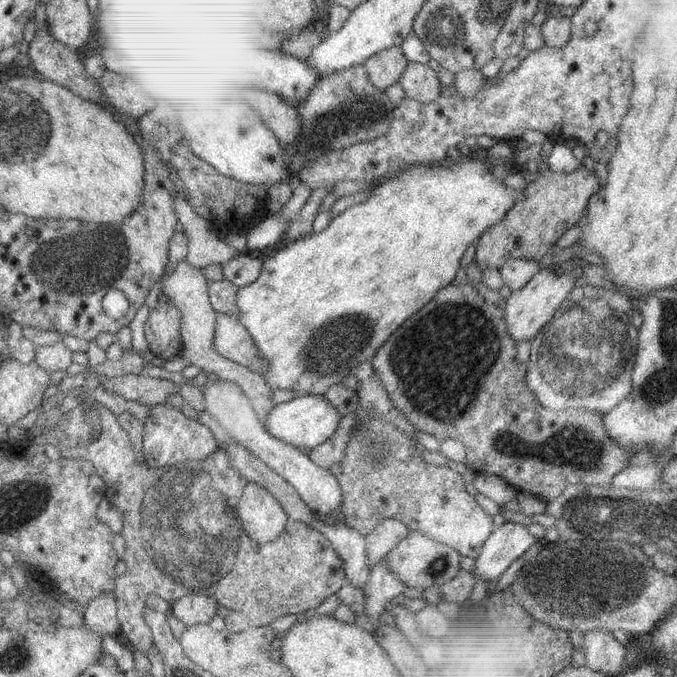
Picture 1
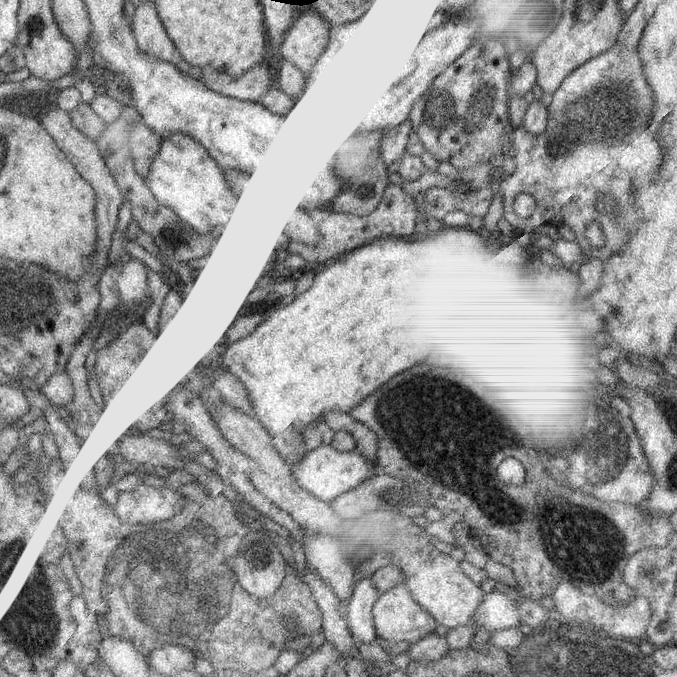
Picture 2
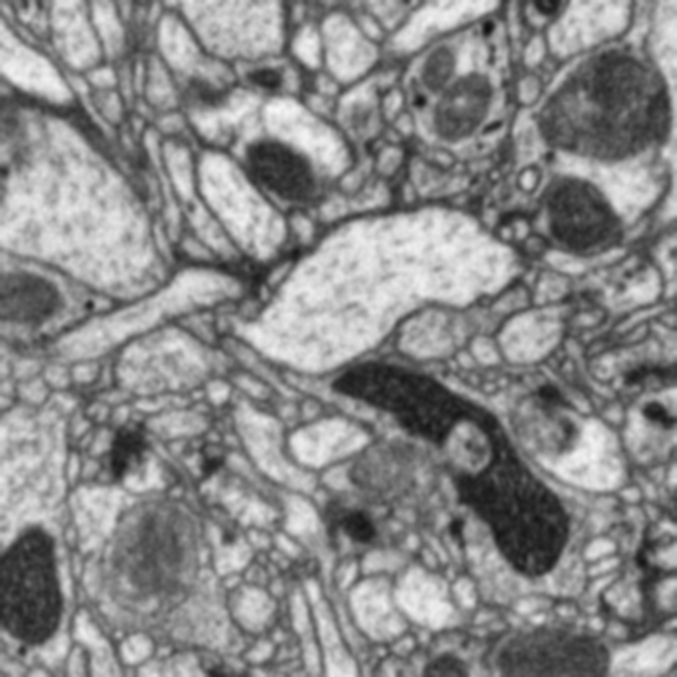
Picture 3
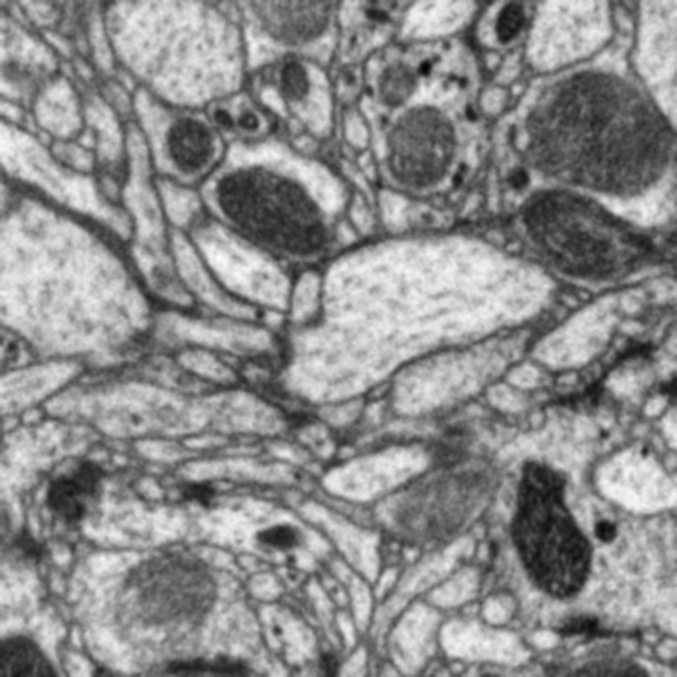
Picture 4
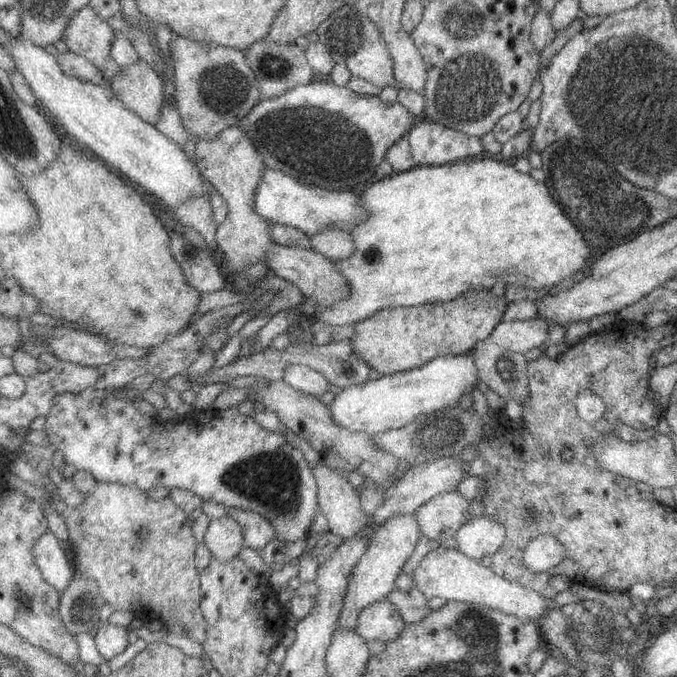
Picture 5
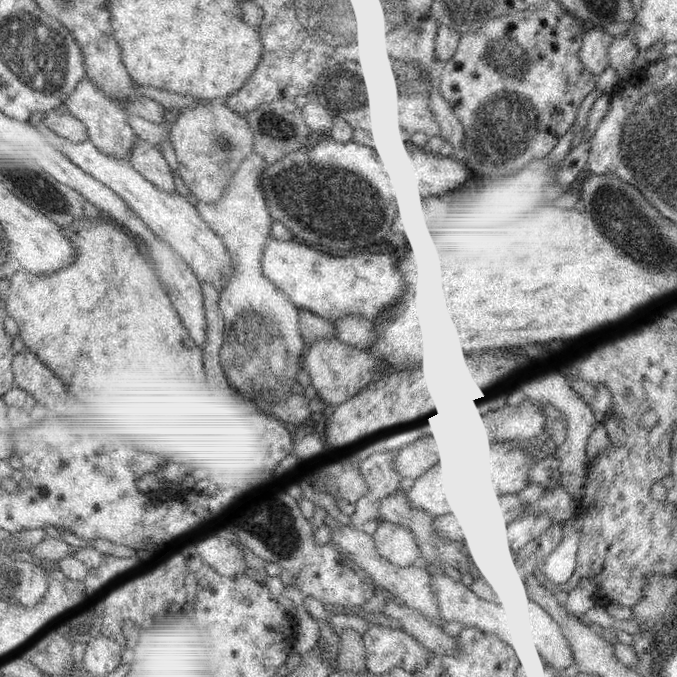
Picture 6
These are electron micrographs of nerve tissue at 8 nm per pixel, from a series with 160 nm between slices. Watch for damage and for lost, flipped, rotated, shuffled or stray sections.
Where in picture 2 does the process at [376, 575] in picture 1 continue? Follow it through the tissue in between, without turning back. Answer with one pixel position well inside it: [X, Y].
[360, 620]

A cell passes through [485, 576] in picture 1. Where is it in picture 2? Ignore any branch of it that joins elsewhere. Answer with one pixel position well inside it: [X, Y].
[499, 612]

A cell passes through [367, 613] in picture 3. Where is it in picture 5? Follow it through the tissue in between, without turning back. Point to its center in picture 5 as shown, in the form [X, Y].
[372, 581]

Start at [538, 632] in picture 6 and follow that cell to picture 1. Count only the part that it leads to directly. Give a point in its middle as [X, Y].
[385, 477]

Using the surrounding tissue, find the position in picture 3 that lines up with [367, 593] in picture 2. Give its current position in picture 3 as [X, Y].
[328, 584]

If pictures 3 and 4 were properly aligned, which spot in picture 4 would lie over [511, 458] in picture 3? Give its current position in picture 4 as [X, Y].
[534, 483]

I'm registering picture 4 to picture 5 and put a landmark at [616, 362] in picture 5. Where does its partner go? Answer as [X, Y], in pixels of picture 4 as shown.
[646, 388]

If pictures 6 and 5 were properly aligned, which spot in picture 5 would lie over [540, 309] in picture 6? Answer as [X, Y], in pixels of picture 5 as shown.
[499, 260]

